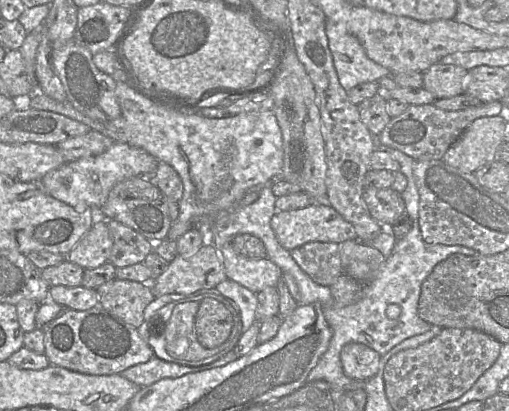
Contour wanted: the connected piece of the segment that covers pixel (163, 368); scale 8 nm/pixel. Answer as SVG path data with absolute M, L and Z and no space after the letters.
M232 350L227 352L221 359L210 364L188 367L153 356L149 361L131 366L119 374L138 386L143 387L165 378L179 378L186 374L219 368L233 362L237 358L237 354Z

